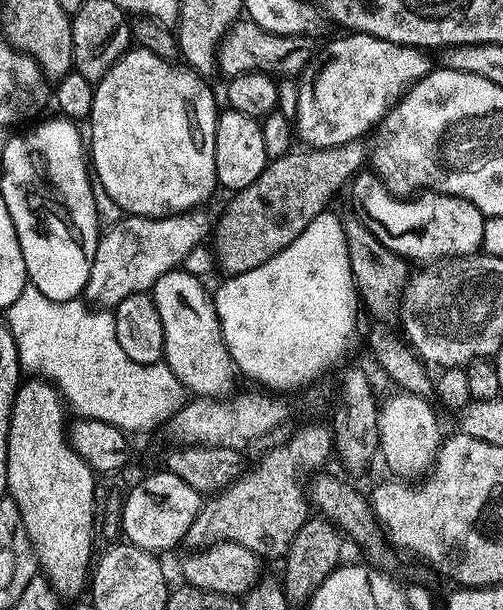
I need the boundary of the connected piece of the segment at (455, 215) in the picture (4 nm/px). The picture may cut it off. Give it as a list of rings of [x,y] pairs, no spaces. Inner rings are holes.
[[[423,194],[418,198],[407,198],[407,228],[403,228],[403,240],[395,240],[395,253],[407,262],[474,257],[483,246],[484,219],[477,206],[456,196]]]

